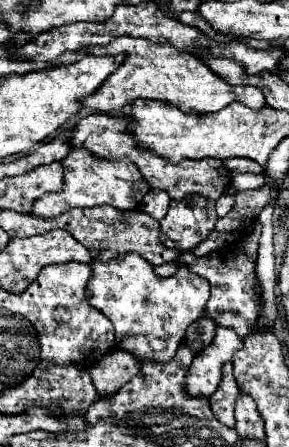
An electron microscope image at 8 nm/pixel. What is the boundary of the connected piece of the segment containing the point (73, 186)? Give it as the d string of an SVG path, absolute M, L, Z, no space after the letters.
M71 149L69 155L61 161L61 165L63 165L65 187L57 193L49 193L37 199L37 203L33 203L33 211L31 211L33 215L53 219L73 207L85 209L85 207L95 207L95 205L111 205L117 209L137 209L143 197L147 195L147 191L151 189L147 181L143 179L143 175L139 173L139 169L129 159L107 161L107 159L91 155L85 149Z

